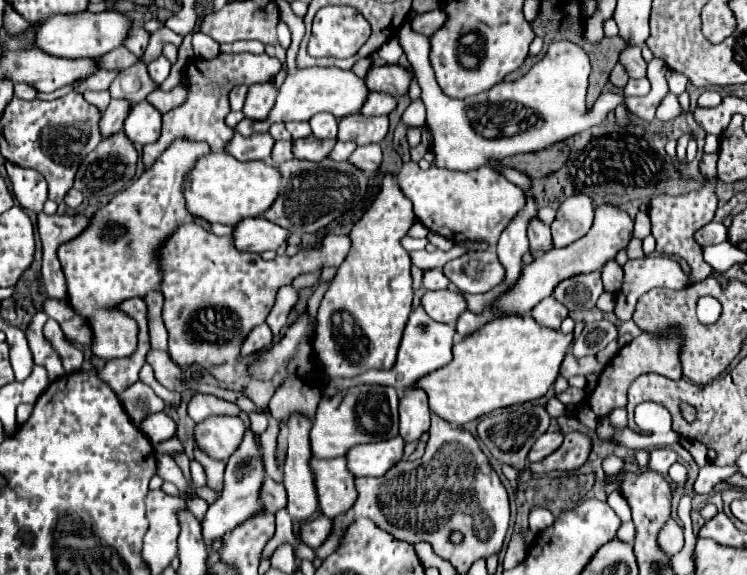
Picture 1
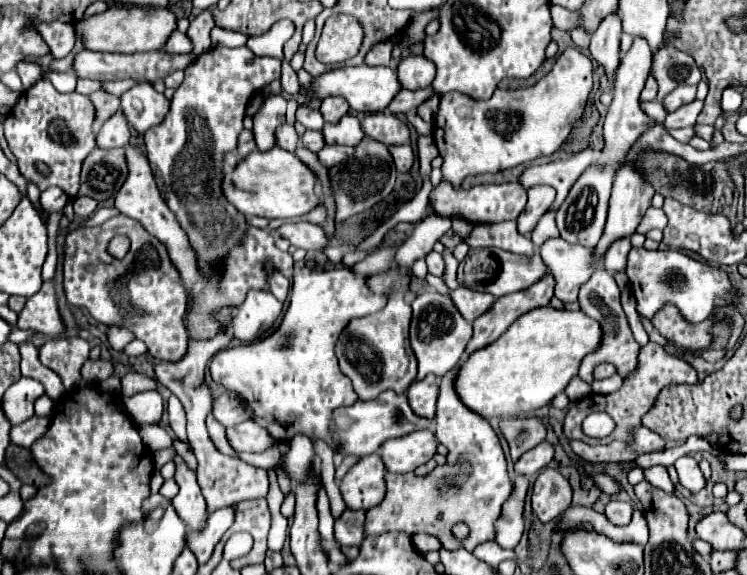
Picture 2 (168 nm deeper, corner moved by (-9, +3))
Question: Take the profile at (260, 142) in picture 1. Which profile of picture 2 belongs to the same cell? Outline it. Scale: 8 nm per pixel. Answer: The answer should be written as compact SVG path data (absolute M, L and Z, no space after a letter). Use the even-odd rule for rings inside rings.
M282 125L282 127L276 131L276 137L278 137L278 141L280 141L278 147L282 147L282 149L286 149L286 151L292 151L292 153L296 151L296 147L298 147L298 143L300 143L300 137L298 137L294 125Z

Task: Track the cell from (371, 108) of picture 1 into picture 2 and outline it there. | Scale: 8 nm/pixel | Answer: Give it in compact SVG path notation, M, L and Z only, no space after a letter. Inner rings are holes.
M432 87L428 89L416 89L416 91L408 91L408 89L402 89L400 95L394 97L392 105L388 107L390 113L408 113L410 109L416 109L418 105L422 105L424 101L428 101L432 95L436 95L436 91Z

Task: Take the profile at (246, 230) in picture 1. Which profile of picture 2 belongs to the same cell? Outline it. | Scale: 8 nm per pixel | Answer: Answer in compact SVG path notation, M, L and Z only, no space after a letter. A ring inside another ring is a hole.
M286 223L278 229L280 237L286 237L294 247L306 251L324 251L330 245L326 231L312 223Z

